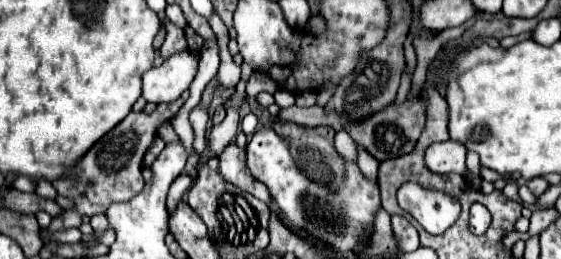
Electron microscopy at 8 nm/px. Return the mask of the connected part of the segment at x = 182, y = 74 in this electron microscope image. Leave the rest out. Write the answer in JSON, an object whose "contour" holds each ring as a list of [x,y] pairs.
{"contour":[[[182,51],[160,67],[152,67],[142,75],[142,97],[148,103],[164,103],[178,99],[196,75],[196,59],[190,51]]]}

